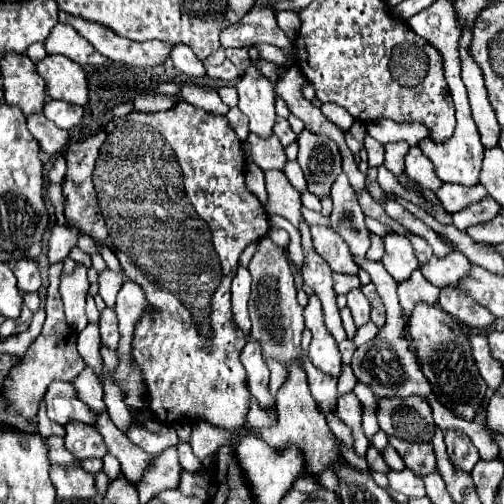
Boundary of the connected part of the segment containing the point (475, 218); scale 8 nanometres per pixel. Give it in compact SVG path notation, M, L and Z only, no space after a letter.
M487 196L485 200L481 200L481 204L471 204L469 208L453 214L453 224L461 232L465 232L469 226L493 220L501 210L503 210L503 206L497 200L493 200L491 196Z

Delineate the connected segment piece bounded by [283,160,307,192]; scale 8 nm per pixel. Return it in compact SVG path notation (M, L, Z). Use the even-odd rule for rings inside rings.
M293 160L293 162L287 162L285 168L283 168L283 172L285 172L285 176L289 178L289 182L293 184L293 188L297 188L299 192L307 192L307 180L305 180L305 176L303 176L301 166L299 166L295 160Z

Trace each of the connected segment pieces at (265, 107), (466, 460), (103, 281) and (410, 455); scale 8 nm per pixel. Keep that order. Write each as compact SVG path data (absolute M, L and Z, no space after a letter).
M251 64L237 82L237 92L239 110L249 118L249 130L263 138L271 136L275 122L273 82Z
M447 430L445 444L447 444L449 460L455 464L455 468L463 472L471 472L473 464L479 460L479 452L477 448L473 448L469 436L459 430Z
M105 270L99 274L99 296L103 298L107 308L113 308L115 296L117 296L121 284L123 284L123 272Z
M389 436L389 444L403 456L405 466L415 474L415 476L429 476L435 470L435 454L431 444L415 444L407 442L395 436Z

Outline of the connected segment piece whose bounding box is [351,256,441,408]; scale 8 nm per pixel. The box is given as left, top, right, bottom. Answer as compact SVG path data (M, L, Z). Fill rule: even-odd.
M355 256L355 264L371 276L371 282L377 288L377 294L383 301L386 311L385 316L387 316L385 326L379 328L379 334L375 336L375 340L371 340L369 344L359 346L355 350L355 354L353 354L351 366L353 366L353 372L355 372L357 380L363 382L363 384L367 384L367 386L371 386L371 390L375 392L377 398L383 398L383 396L401 396L401 398L407 398L407 396L417 394L417 396L429 400L431 406L441 408L441 404L433 398L429 380L421 372L421 368L417 364L417 358L415 358L415 354L409 348L409 342L405 340L405 328L407 328L407 324L405 324L405 318L403 318L403 308L399 306L399 300L397 300L397 288L395 288L397 282L387 274L387 270L383 268L381 262L373 262L369 258Z

